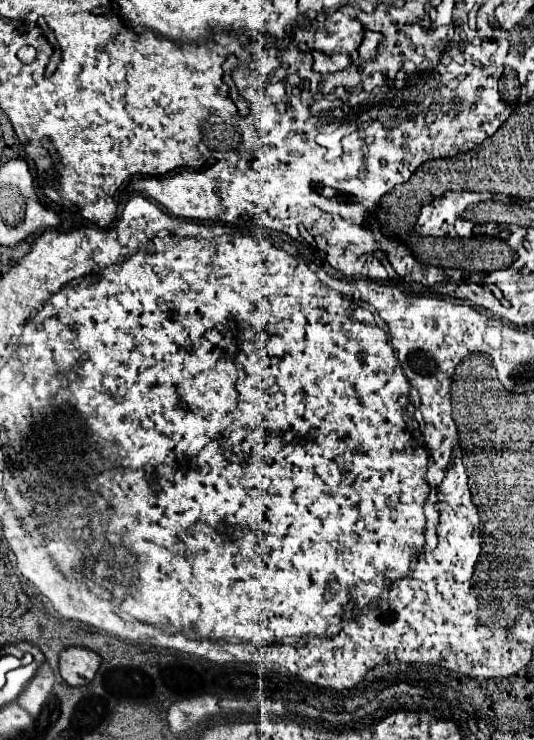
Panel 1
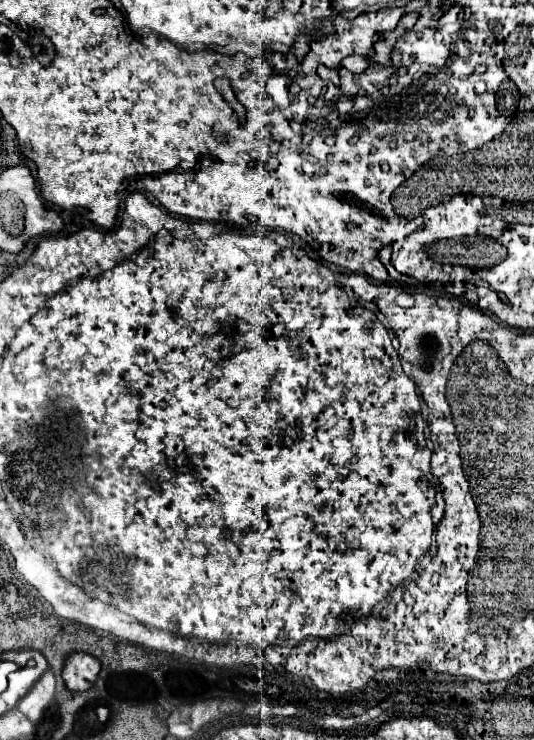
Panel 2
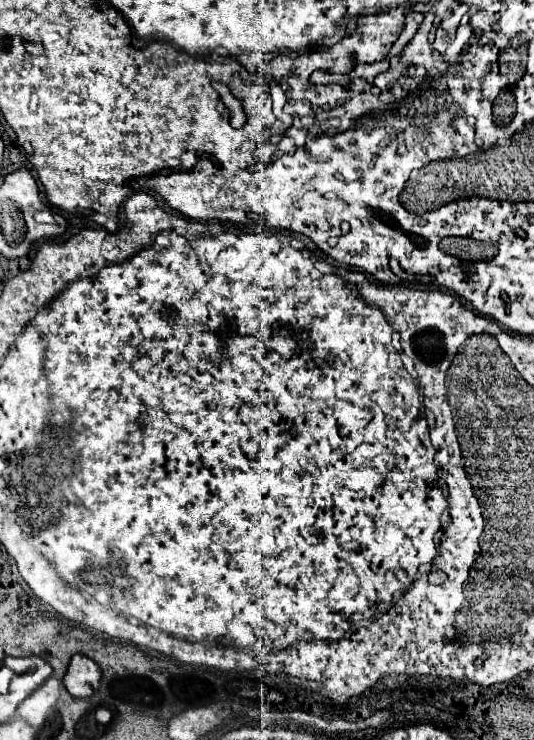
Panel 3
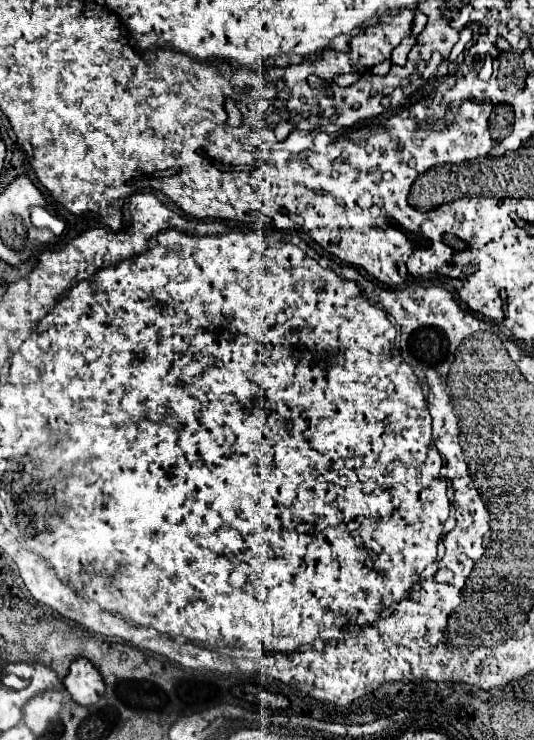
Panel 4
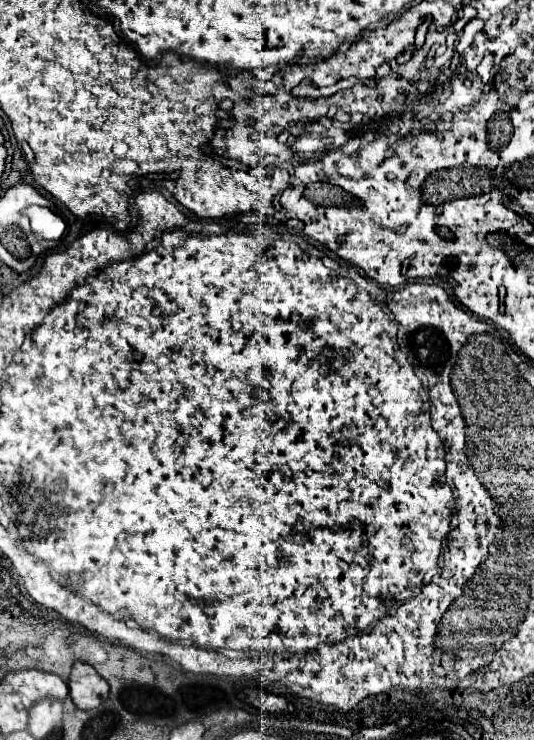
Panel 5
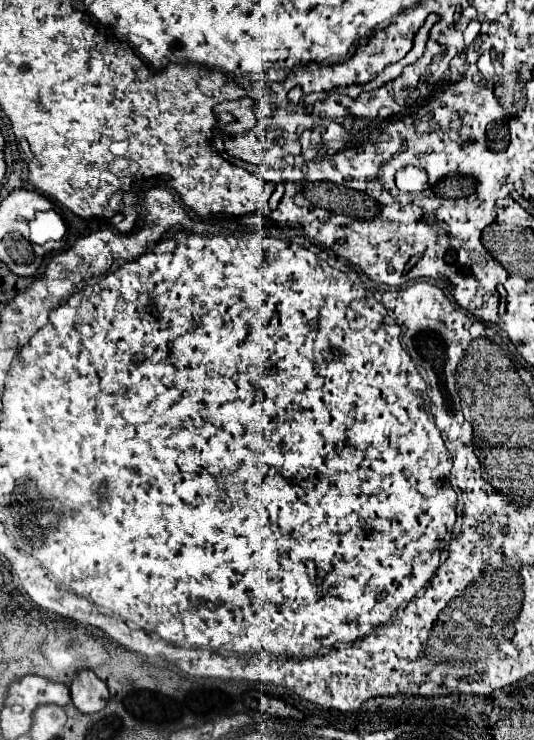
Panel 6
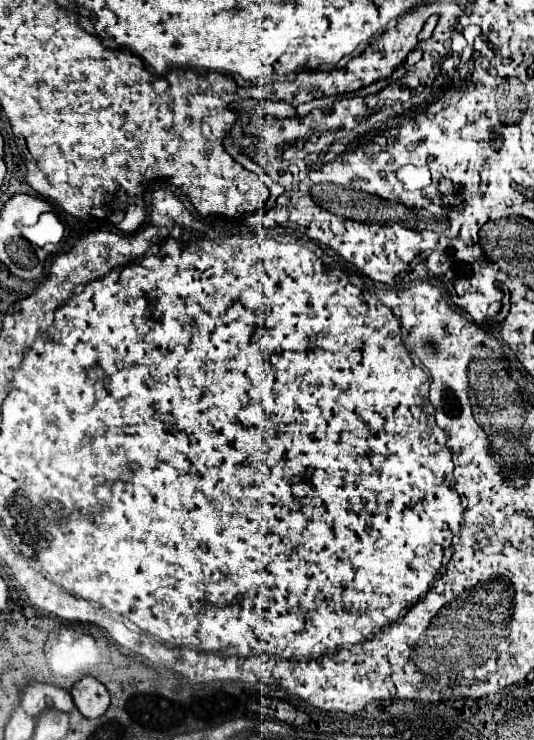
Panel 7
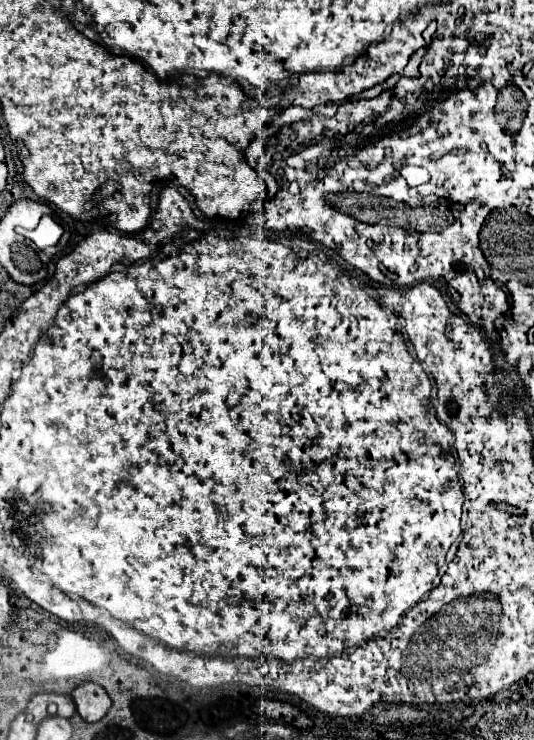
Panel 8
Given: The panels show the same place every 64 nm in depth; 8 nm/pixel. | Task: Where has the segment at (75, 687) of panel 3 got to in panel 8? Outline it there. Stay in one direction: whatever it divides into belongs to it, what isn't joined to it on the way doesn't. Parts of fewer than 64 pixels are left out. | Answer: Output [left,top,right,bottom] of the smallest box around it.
[72,682,112,724]

